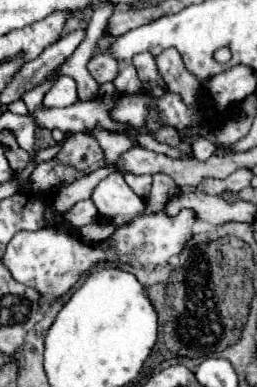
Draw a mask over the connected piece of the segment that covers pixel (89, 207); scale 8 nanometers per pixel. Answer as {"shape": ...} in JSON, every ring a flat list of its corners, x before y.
{"shape":[[90,200,76,202,68,212,64,212,64,220,70,222,72,226,76,226,76,228,82,228,84,224,94,222,96,216,98,216,98,212,96,212,96,208]]}

